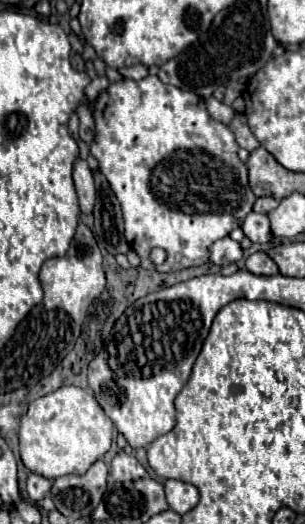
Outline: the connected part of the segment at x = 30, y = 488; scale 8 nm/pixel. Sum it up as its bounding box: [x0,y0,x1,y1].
[27,473,51,501]

